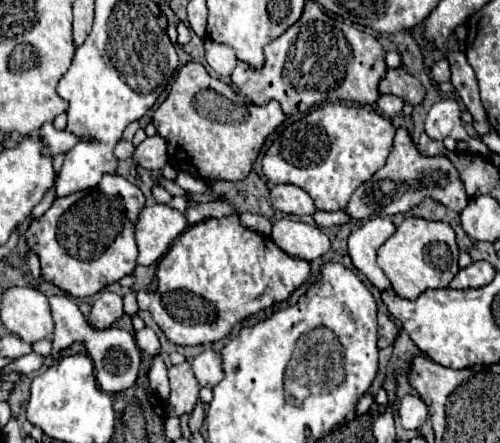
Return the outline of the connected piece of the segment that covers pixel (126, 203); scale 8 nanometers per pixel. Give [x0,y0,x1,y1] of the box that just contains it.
[24,173,146,297]

